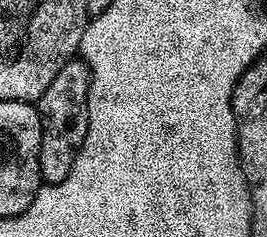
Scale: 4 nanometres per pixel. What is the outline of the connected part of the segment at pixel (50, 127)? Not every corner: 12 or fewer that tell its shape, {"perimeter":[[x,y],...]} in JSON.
{"perimeter":[[60,67],[36,102],[46,185],[72,171],[88,135],[90,69]]}

